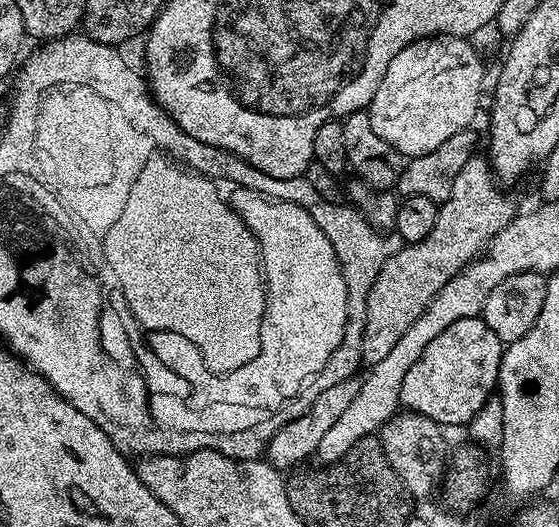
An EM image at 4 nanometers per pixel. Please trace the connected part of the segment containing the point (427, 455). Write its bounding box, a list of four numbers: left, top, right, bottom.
[378,412,450,499]

